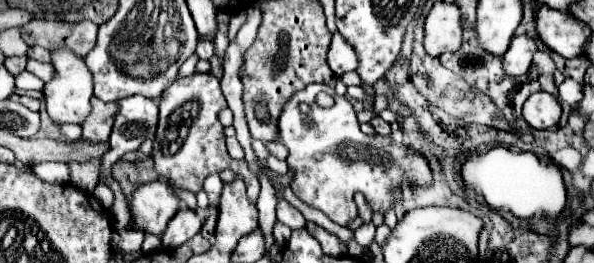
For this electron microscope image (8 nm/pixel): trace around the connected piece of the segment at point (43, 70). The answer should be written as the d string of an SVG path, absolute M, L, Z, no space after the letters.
M28 59L26 70L39 77L45 83L53 78L54 71L50 63L42 63L33 59Z

